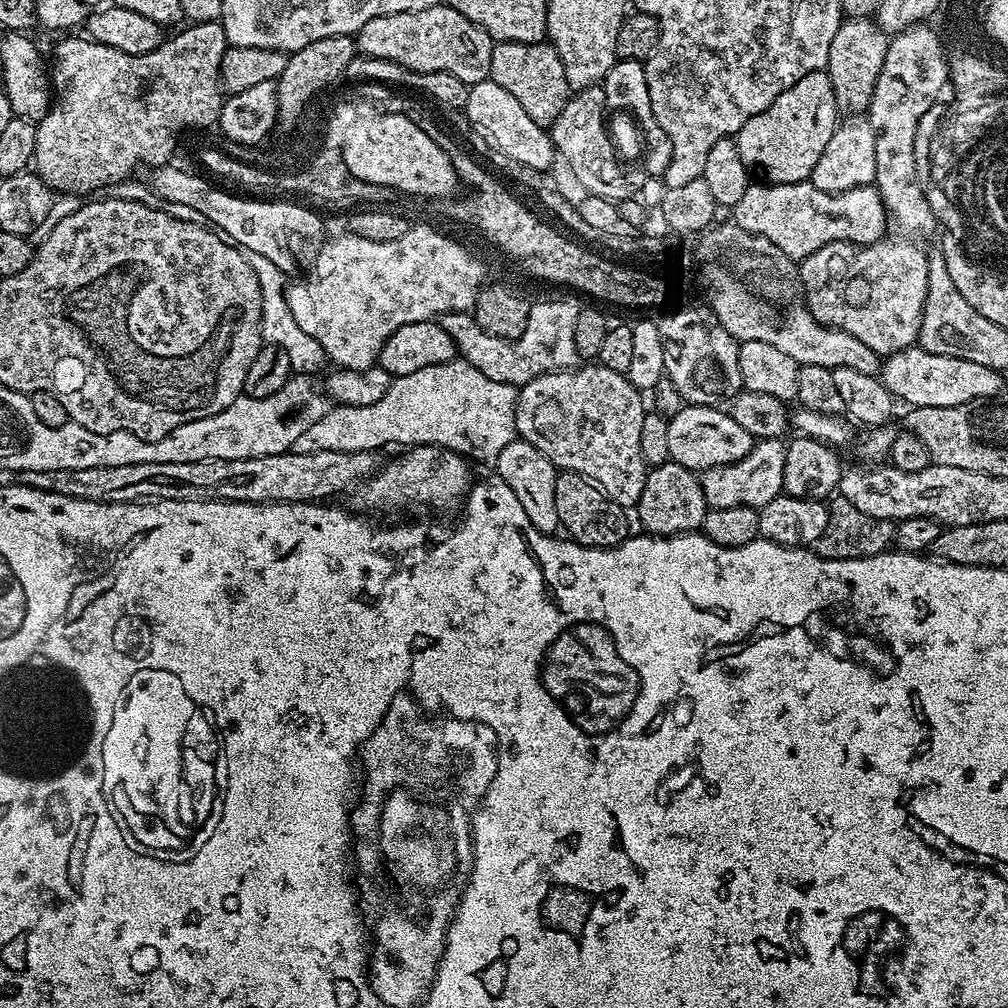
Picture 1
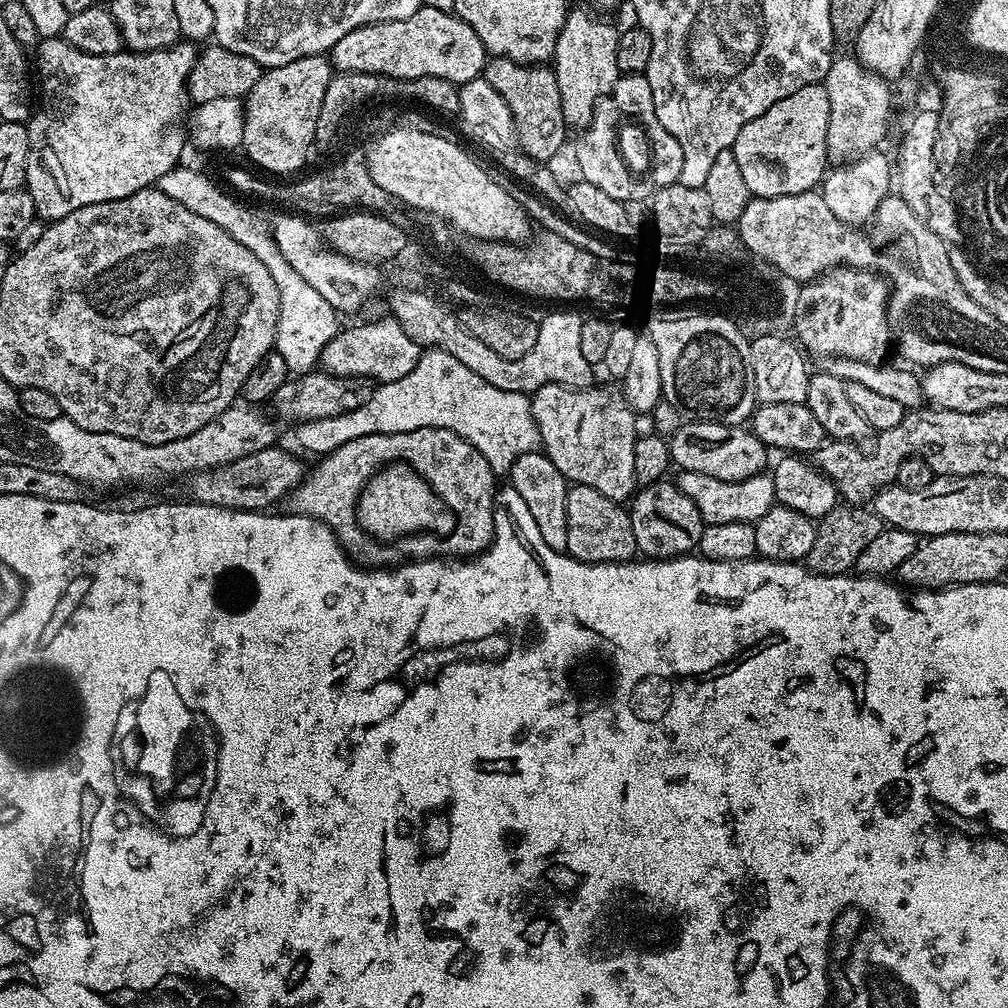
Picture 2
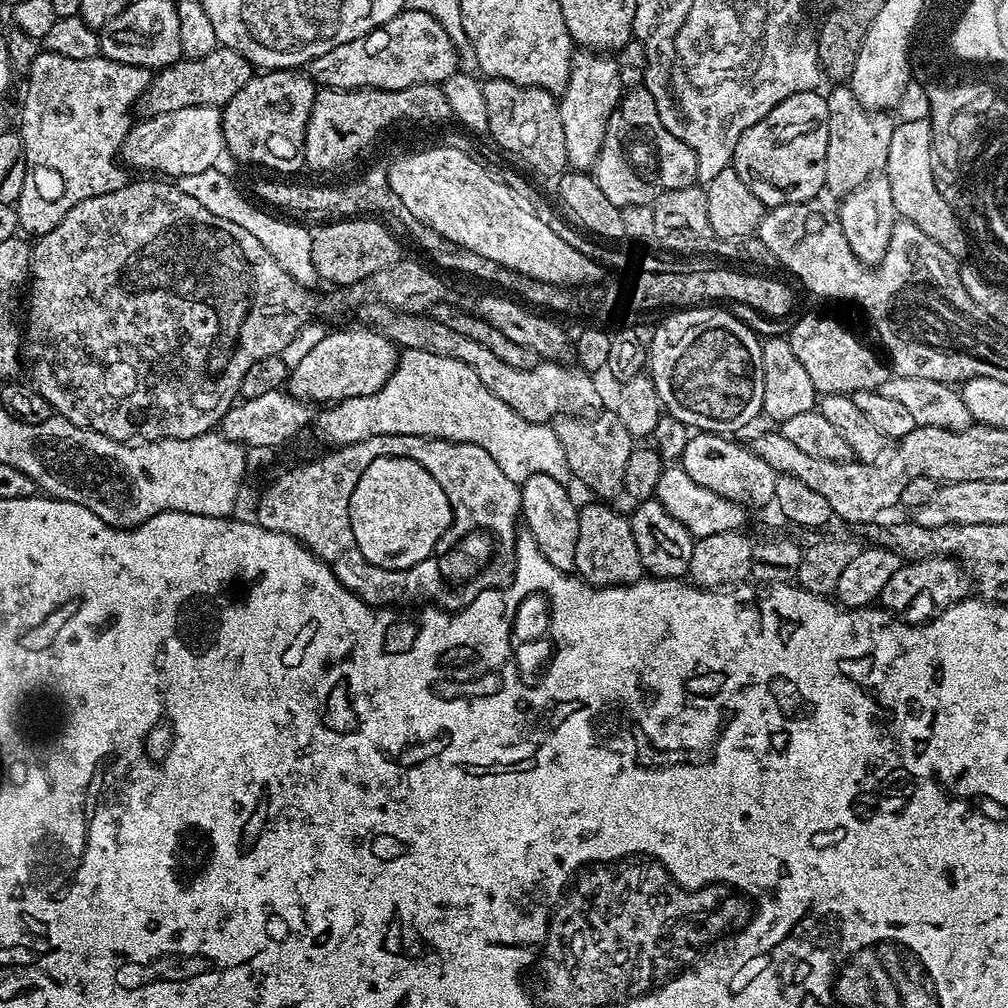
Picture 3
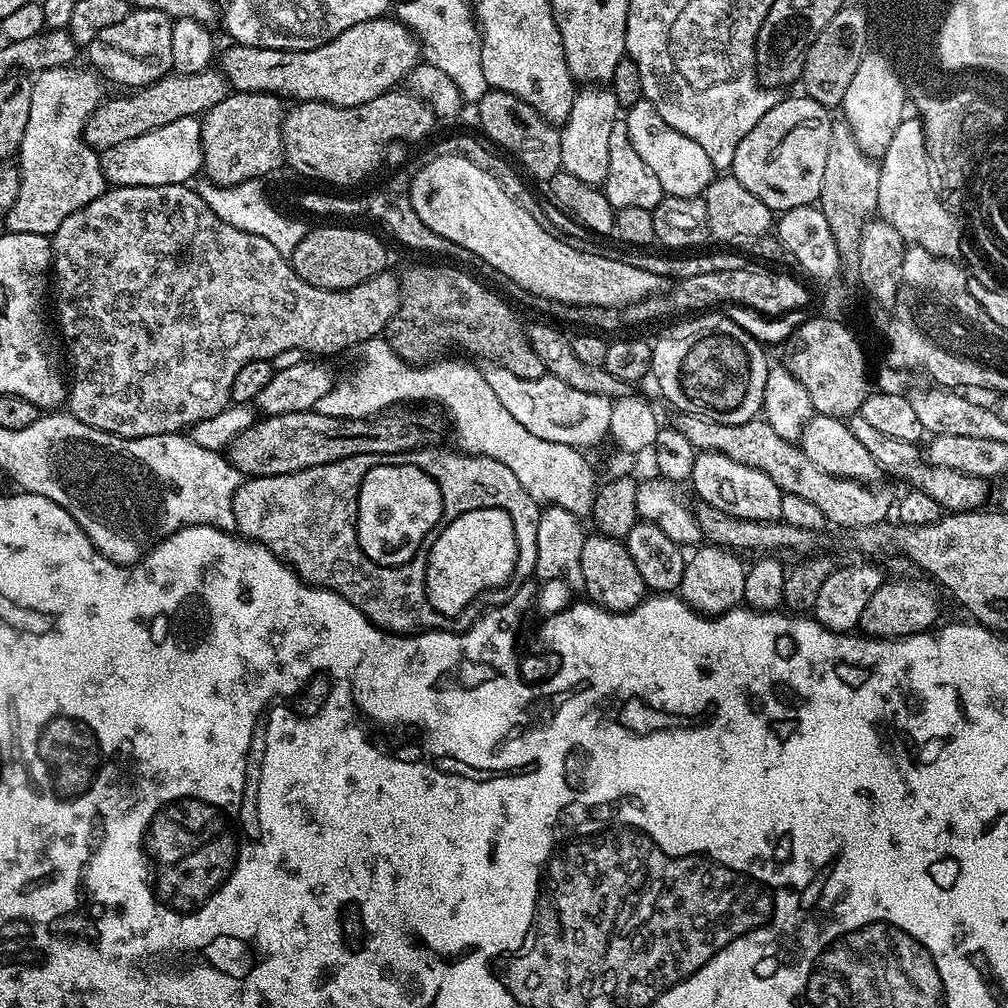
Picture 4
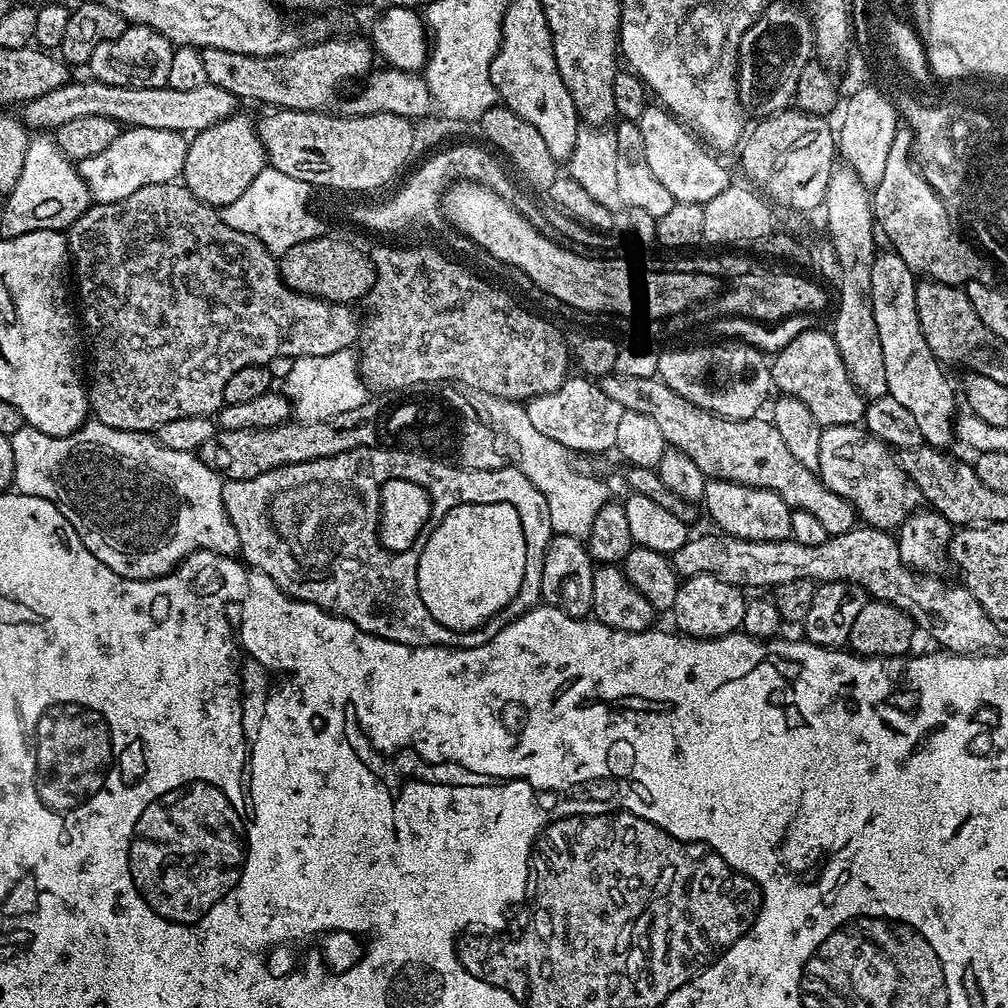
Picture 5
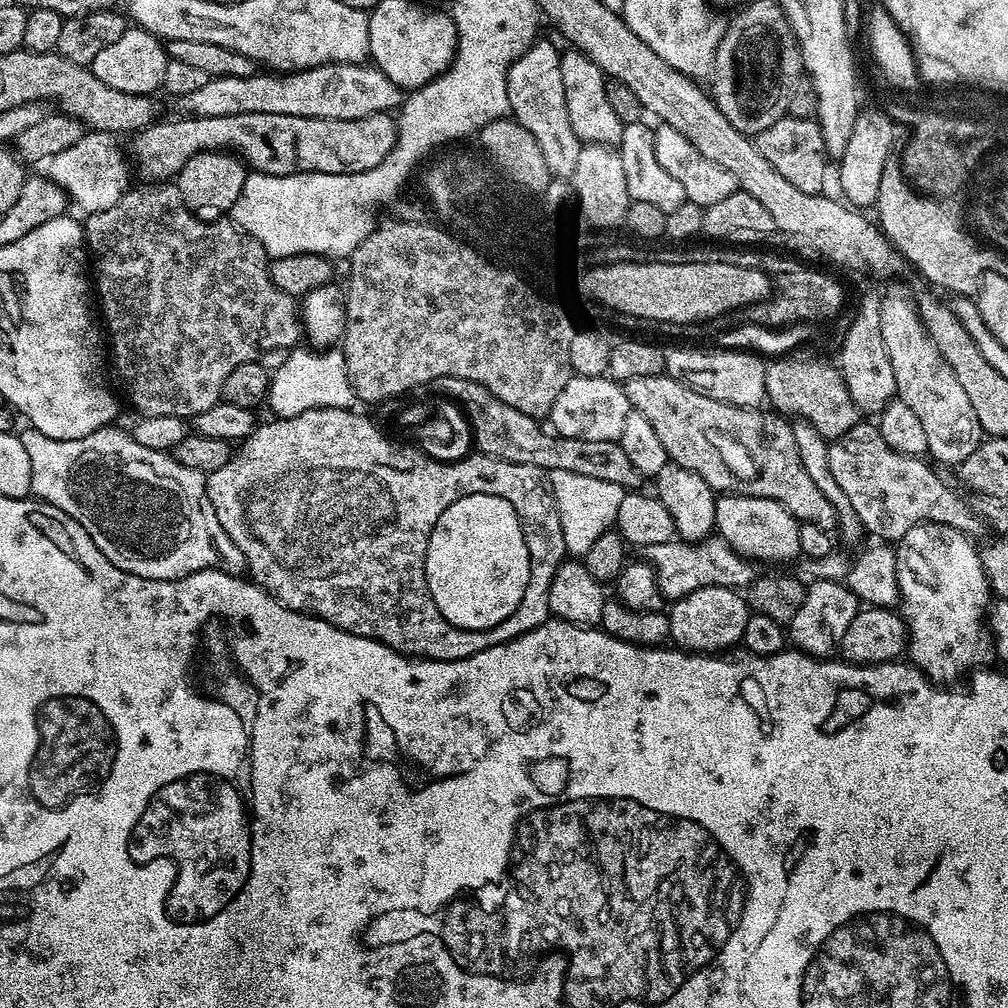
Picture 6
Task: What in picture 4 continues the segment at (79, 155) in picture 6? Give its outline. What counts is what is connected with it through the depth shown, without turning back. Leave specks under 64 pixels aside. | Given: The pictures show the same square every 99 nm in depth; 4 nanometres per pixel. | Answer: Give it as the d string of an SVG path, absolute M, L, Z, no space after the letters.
M195 116L178 118L176 122L166 123L165 126L156 127L146 134L122 142L121 146L111 147L101 153L101 164L105 181L113 187L129 188L130 186L158 186L185 184L201 173L204 163L204 147L201 146L201 121Z

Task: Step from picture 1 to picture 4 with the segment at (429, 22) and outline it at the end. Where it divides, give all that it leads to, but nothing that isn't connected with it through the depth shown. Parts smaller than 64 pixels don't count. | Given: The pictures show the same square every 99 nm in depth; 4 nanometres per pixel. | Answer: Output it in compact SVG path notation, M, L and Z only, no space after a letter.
M395 18L358 22L358 26L342 30L338 38L314 50L270 50L235 42L229 45L219 53L218 68L235 91L265 92L292 102L317 100L343 108L393 91L422 63L422 45L416 33Z

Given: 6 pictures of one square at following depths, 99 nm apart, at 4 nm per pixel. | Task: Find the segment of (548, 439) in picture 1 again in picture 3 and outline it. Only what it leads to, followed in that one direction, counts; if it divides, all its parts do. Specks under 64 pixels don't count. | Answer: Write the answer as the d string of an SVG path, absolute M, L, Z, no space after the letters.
M615 411L603 412L587 418L560 418L555 421L554 427L562 450L566 450L569 473L573 477L577 476L596 495L593 497L611 498L622 484L626 462L634 447L634 438L616 417Z

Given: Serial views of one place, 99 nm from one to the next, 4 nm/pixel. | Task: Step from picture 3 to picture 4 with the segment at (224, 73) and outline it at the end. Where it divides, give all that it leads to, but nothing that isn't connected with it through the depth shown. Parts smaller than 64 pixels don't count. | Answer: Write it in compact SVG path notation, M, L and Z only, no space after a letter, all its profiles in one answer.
M210 67L198 74L169 74L158 82L147 84L145 88L137 88L124 95L128 96L122 96L118 100L105 99L86 122L84 140L99 153L114 146L121 146L122 142L138 138L139 135L146 134L156 127L176 122L178 118L199 117L209 112L211 108L218 106L218 102L222 102L222 98L230 95L230 85L223 72Z

